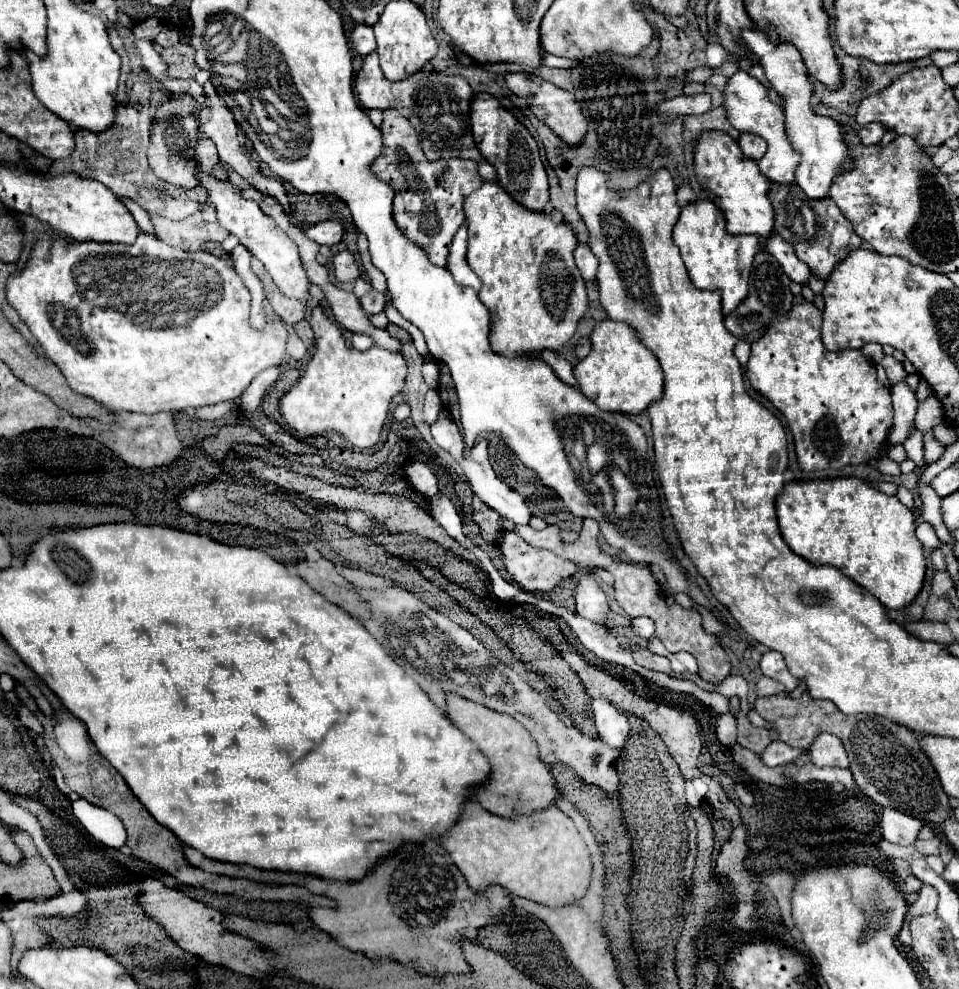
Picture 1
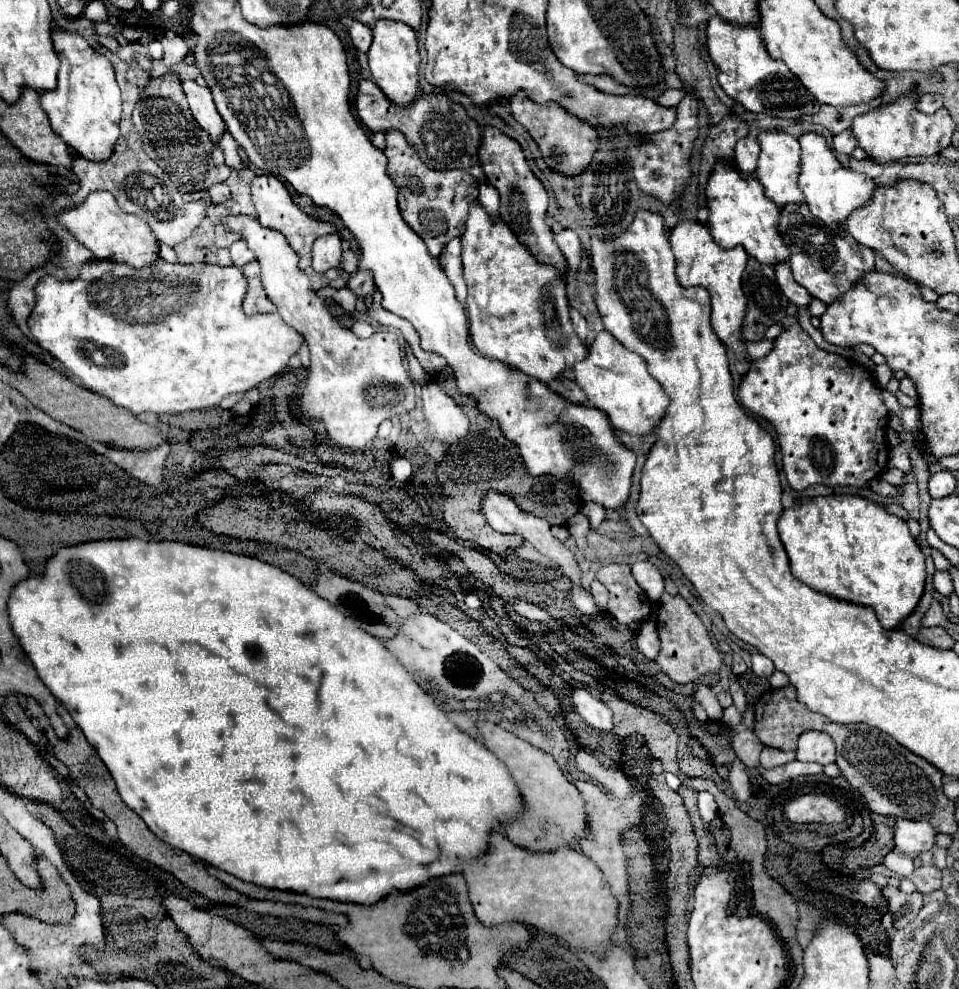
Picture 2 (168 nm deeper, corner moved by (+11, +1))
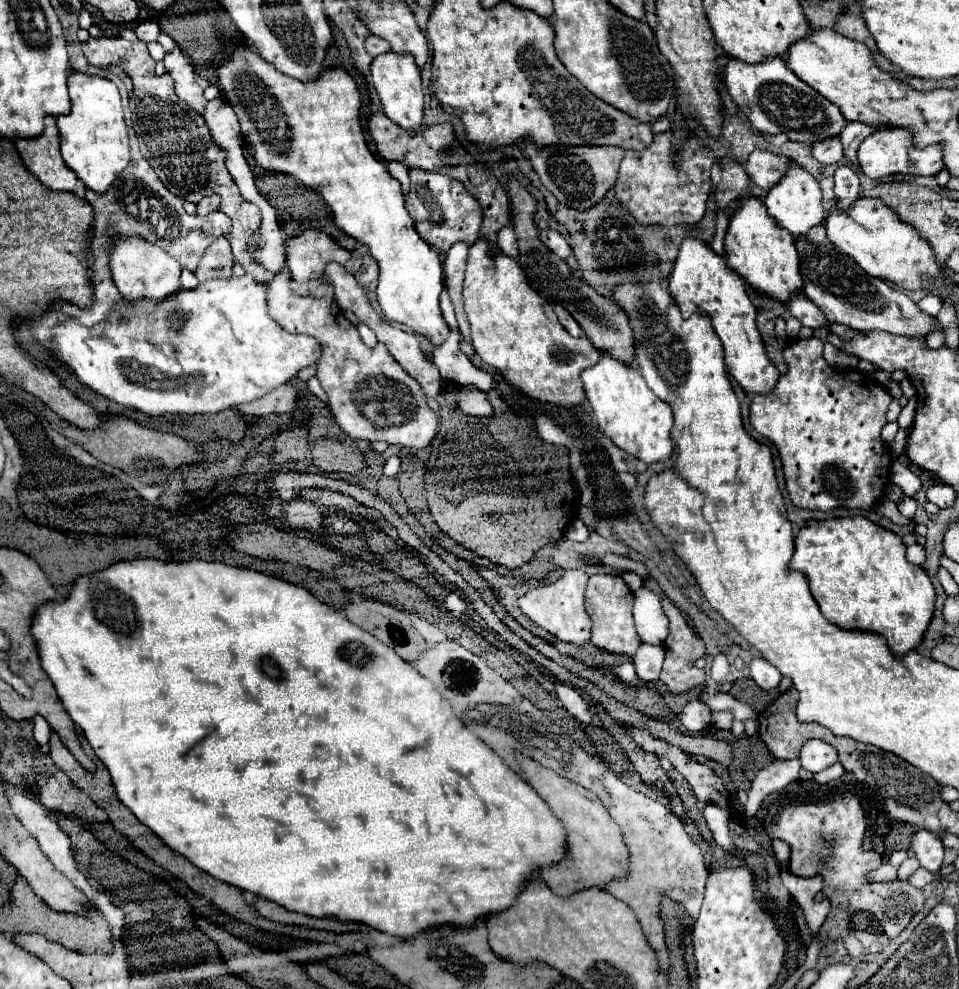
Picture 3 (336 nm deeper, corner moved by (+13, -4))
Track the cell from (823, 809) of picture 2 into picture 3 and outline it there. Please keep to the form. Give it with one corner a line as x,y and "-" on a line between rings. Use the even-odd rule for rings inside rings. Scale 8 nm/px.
848,794
838,796
827,804
797,804
786,806
779,814
779,820
767,828
771,838
783,840
791,848
789,872
801,878
821,876
823,878
823,896
831,900
831,912
821,926
821,940
843,940
851,956
859,954
859,945
849,934
849,922
855,912
873,914
885,934
895,938
909,920
923,908
923,892
913,888
907,880
875,882
867,874
877,870
883,862
881,854
865,852
863,838
869,825
865,806
857,796

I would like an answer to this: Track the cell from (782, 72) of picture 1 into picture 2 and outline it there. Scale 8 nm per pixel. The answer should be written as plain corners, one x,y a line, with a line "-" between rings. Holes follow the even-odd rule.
809,131
799,137
799,143
801,143
801,165
799,165
797,183
805,195
805,203
819,221
823,221
825,225
831,225
831,229
841,233
845,231
845,217
853,209
869,201
875,189
875,181
863,173
843,167
823,135

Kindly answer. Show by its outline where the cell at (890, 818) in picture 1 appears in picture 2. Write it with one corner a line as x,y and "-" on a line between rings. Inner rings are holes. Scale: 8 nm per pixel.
897,819
893,827
893,843
901,853
929,851
935,841
935,829
927,821

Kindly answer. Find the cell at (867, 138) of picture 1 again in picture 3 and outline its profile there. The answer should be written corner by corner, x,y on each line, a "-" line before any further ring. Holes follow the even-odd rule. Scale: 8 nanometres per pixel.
833,138
833,140
825,140
825,142
819,142
819,144
813,144
811,146
811,154
821,164
837,164
843,158
841,140

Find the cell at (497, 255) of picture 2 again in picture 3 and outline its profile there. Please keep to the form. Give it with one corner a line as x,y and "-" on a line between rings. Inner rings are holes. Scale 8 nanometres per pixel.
479,238
469,250
463,280
463,308
471,326
477,356
497,368
509,386
535,402
575,408
585,402
579,374
599,362
601,352
587,338
571,338
557,322
553,308
529,288
521,266
499,254
489,258
489,244

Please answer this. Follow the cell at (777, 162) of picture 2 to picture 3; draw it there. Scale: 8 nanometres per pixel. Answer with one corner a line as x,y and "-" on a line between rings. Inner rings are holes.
791,162
789,174
785,174
785,178
777,186
773,186
773,190
767,192
767,196
763,198
763,204
767,206
769,216
773,216
775,222
795,238
807,236
807,232
813,226
819,226
825,220
825,210
821,204
821,188
817,180
795,162

